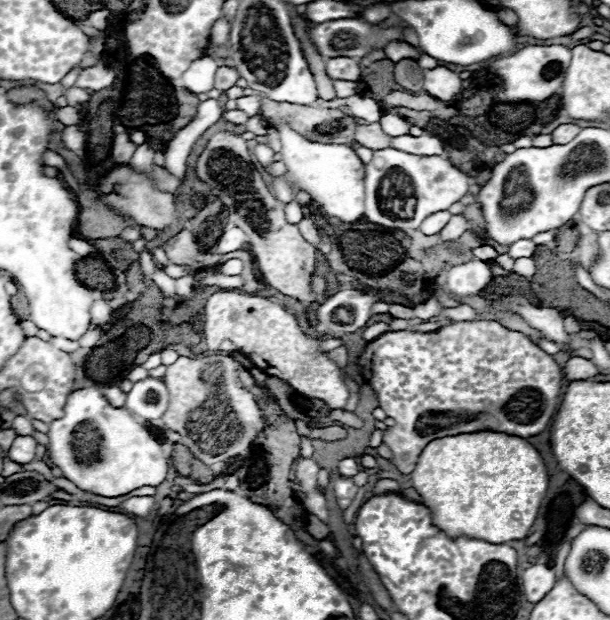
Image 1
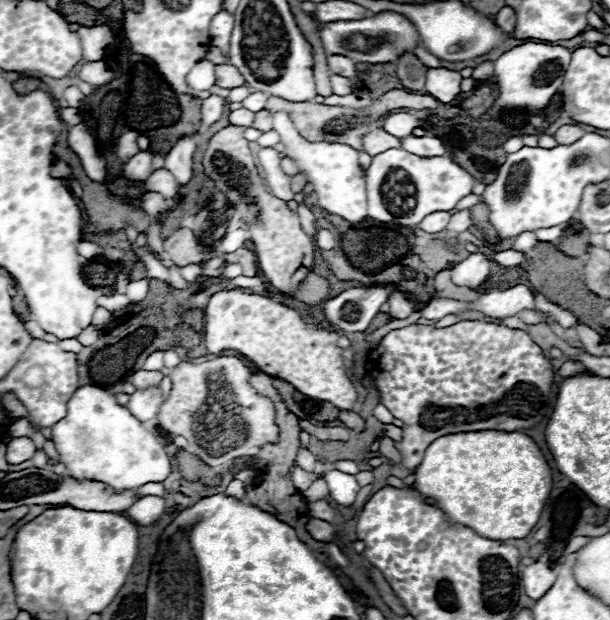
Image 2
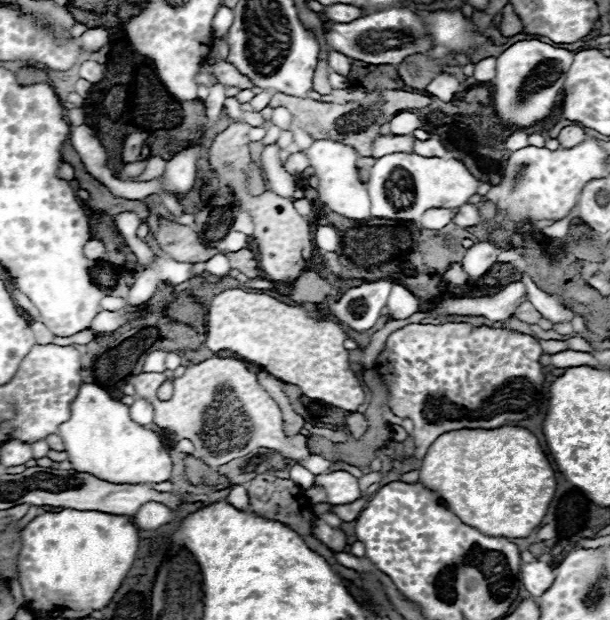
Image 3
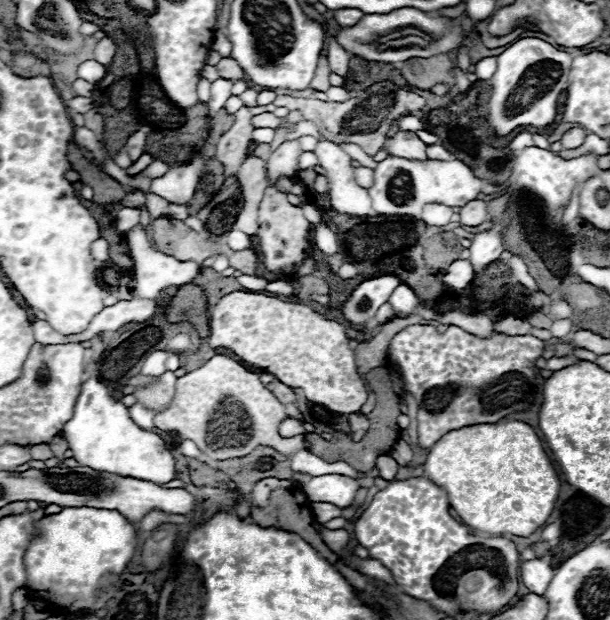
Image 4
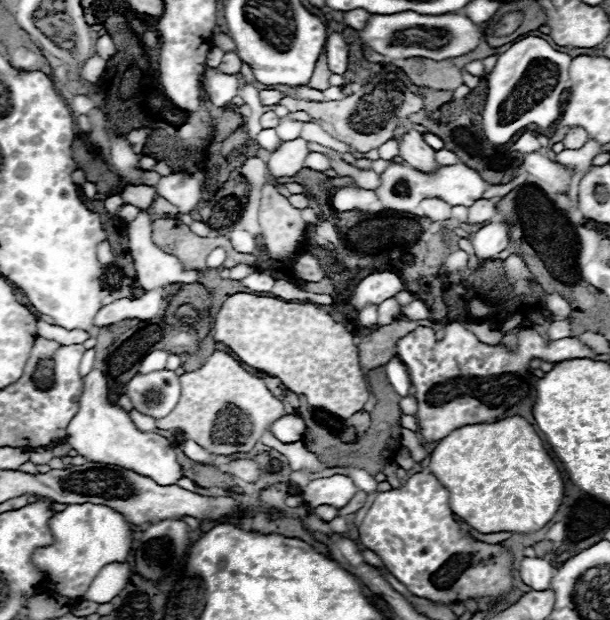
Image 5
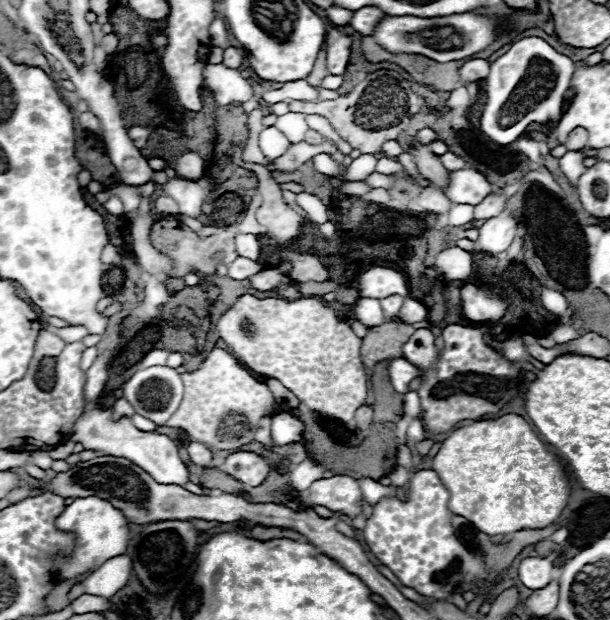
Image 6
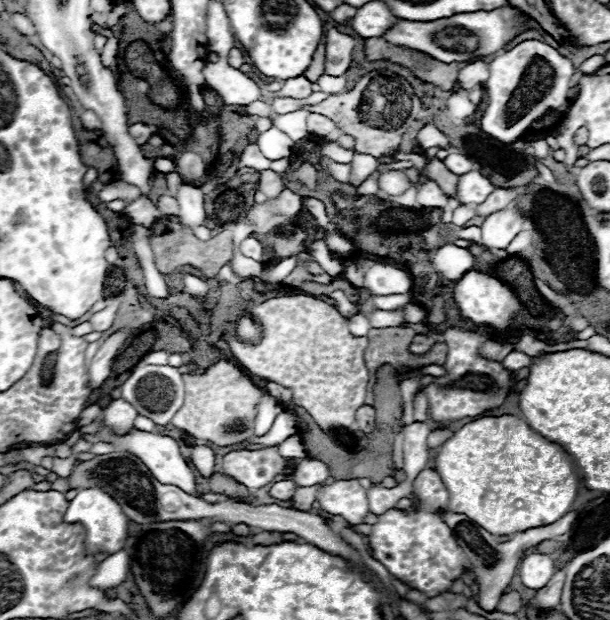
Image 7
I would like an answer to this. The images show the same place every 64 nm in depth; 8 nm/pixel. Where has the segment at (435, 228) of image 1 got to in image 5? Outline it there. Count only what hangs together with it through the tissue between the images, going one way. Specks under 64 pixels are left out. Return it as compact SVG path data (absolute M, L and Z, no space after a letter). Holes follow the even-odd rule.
M426 198L420 202L420 216L430 218L432 222L444 222L452 216L452 206L438 198Z

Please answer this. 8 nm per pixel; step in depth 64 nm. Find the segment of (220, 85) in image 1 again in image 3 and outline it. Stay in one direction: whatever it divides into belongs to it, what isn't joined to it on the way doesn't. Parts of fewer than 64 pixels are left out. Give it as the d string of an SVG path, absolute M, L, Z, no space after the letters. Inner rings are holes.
M216 62L212 66L212 70L216 76L216 82L220 82L224 86L238 86L238 88L252 88L254 86L244 74L238 72L236 66L232 66L228 62Z

